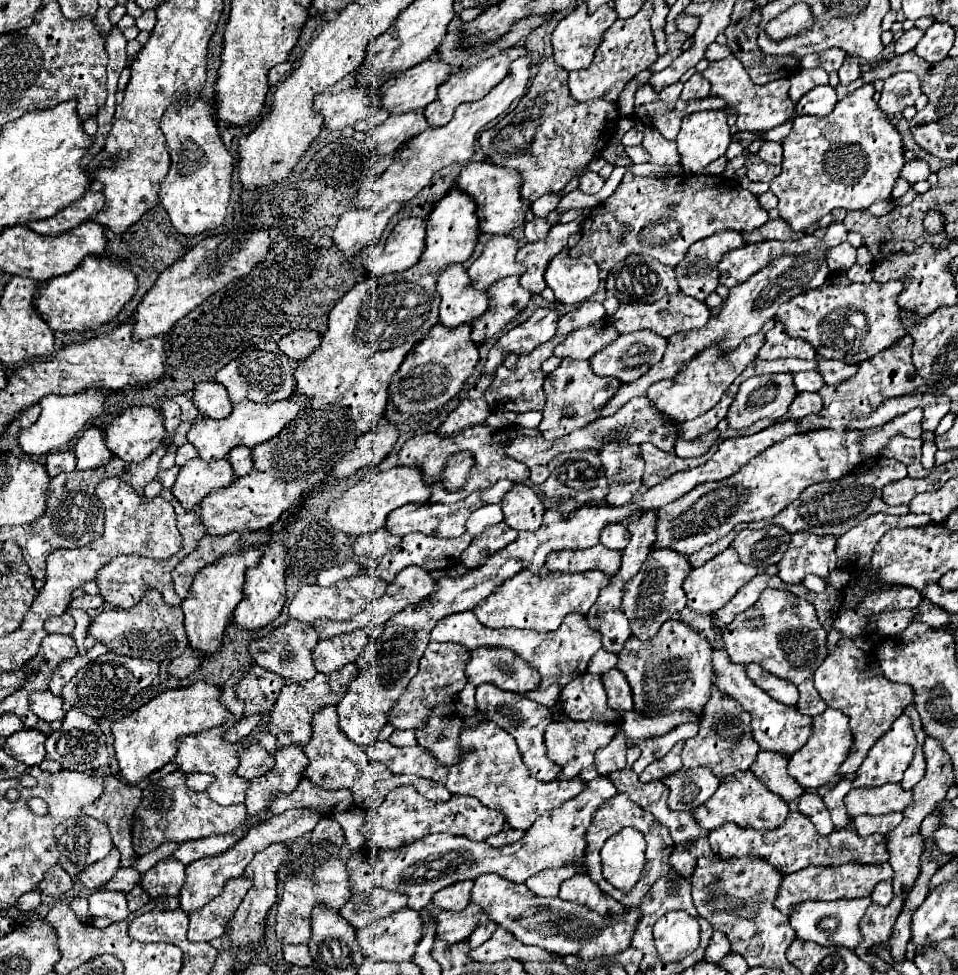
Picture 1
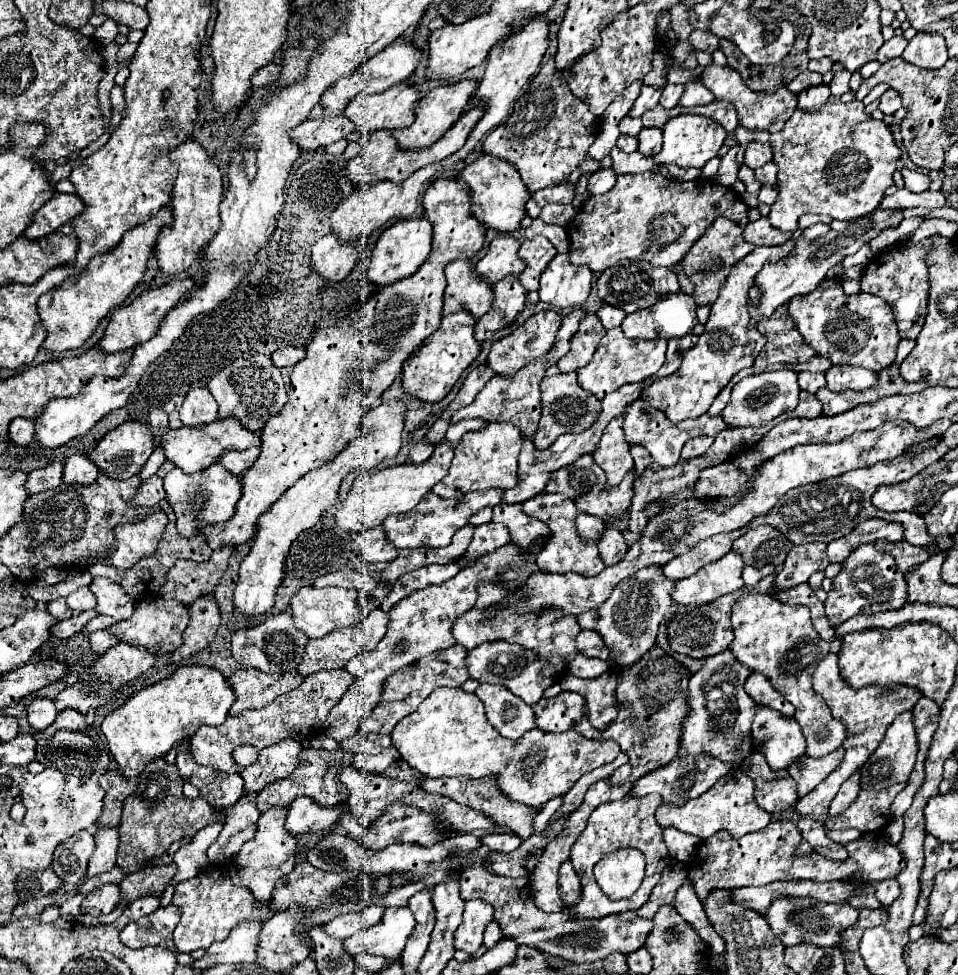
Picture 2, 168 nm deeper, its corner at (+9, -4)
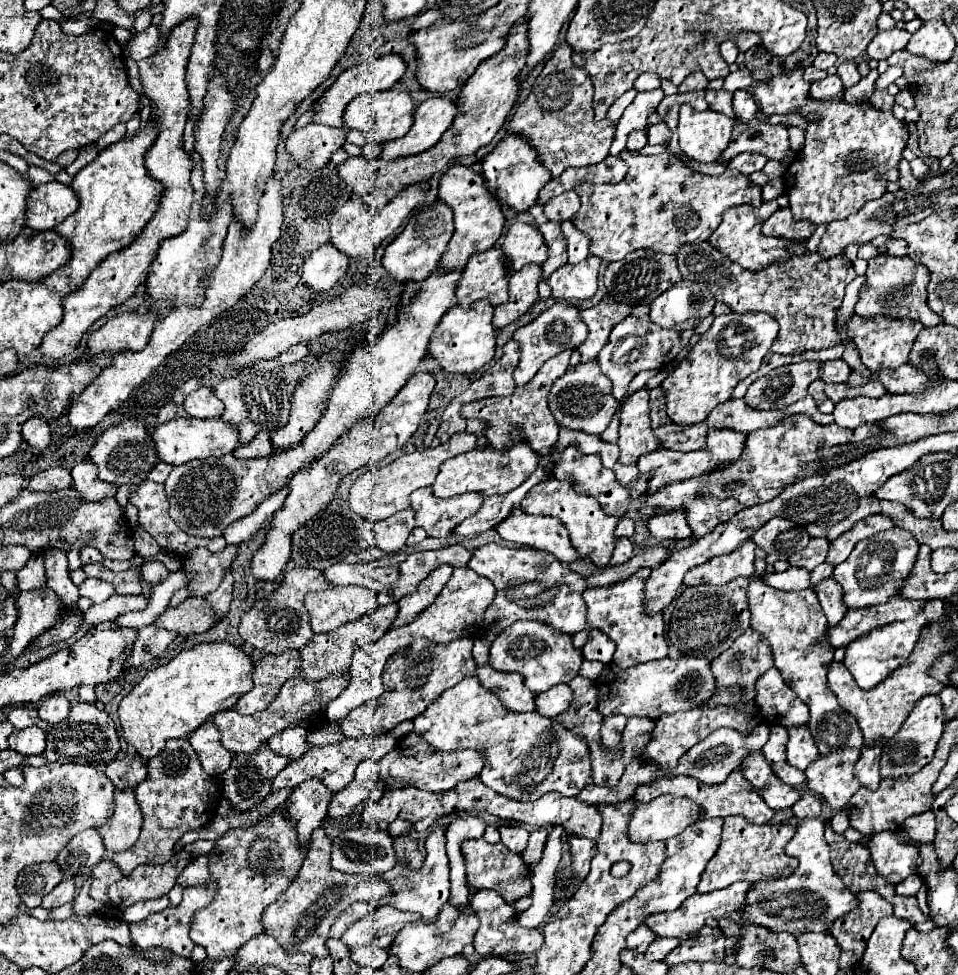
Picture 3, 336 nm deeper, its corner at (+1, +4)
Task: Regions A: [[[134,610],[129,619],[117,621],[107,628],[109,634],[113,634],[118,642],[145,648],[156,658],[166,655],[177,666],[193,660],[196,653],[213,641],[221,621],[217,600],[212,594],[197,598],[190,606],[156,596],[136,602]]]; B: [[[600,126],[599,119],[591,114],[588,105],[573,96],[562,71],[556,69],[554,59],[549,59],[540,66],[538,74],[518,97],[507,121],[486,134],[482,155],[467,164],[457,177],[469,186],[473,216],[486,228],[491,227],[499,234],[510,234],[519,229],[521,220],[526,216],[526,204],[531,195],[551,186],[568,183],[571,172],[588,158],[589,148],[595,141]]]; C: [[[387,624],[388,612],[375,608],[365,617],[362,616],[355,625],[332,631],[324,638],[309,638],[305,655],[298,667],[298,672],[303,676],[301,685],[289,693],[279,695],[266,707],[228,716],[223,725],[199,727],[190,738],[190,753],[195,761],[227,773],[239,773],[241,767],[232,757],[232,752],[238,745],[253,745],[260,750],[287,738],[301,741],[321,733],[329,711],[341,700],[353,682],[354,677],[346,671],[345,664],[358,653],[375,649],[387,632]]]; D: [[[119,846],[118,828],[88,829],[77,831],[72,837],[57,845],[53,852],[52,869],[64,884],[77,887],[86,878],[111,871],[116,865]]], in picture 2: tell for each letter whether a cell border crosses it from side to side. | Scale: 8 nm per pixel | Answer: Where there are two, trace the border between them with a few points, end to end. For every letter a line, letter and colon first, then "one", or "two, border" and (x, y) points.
A: two, border (190, 606), (189, 619), (181, 636), (182, 643), (168, 657)
B: two, border (483, 153), (508, 160), (518, 172), (522, 182), (532, 193)
C: two, border (344, 668), (322, 669), (312, 672), (303, 678)
D: two, border (94, 831), (94, 850), (88, 858), (85, 872), (86, 877)

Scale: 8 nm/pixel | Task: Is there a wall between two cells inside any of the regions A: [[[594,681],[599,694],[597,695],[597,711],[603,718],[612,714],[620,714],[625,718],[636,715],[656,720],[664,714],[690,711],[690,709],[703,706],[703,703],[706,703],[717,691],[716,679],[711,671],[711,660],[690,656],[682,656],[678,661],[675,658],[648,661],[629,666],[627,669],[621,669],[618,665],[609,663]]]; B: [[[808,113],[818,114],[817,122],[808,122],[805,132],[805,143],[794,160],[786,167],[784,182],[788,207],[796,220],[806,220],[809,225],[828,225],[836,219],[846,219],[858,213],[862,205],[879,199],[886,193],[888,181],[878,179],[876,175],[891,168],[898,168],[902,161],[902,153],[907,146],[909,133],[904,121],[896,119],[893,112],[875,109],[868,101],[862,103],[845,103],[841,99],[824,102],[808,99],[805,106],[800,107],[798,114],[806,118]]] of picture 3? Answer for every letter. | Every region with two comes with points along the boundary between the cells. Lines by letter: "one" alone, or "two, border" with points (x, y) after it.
A: one
B: one

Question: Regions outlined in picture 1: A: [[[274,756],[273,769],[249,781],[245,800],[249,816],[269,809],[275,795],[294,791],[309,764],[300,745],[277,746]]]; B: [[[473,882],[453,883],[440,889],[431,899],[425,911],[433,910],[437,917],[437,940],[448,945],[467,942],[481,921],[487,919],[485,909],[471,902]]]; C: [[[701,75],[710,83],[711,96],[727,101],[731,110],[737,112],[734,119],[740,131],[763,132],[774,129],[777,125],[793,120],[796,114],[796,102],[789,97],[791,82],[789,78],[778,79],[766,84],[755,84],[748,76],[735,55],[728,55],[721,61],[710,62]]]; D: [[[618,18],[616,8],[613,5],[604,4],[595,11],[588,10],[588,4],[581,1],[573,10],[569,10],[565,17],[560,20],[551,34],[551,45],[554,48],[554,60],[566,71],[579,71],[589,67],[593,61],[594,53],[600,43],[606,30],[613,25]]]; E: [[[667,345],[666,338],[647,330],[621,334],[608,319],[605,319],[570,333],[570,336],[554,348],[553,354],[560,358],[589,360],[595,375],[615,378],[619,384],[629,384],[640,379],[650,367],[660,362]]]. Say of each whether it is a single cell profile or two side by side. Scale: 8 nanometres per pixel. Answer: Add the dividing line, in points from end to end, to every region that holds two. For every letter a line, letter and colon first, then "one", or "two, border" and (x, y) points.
A: one
B: two, border (470, 901), (464, 908), (458, 911), (444, 911), (430, 904)
C: one
D: one
E: two, border (620, 333), (613, 341), (598, 350), (589, 360)

